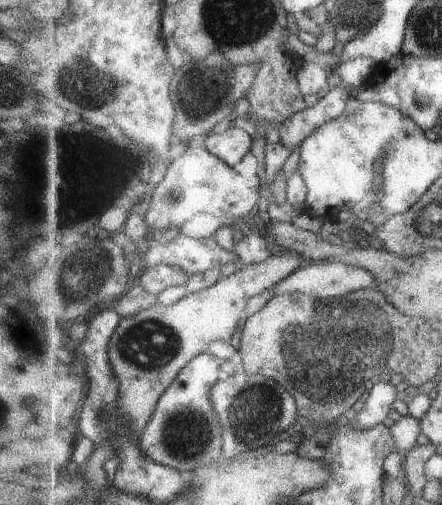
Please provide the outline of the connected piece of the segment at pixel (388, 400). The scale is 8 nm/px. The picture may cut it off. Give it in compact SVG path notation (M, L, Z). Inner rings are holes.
M376 382L368 390L369 396L351 425L357 430L371 430L383 424L398 399L398 389L390 382Z

